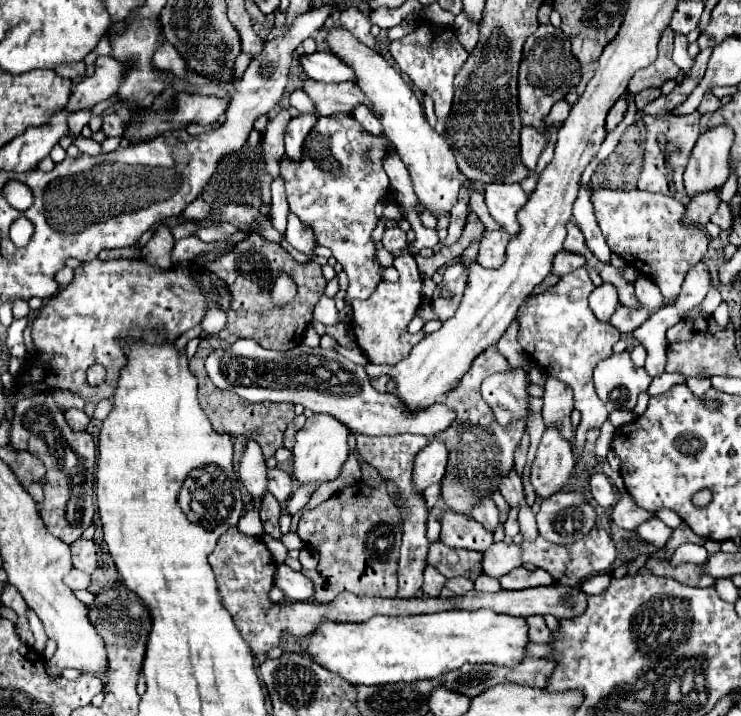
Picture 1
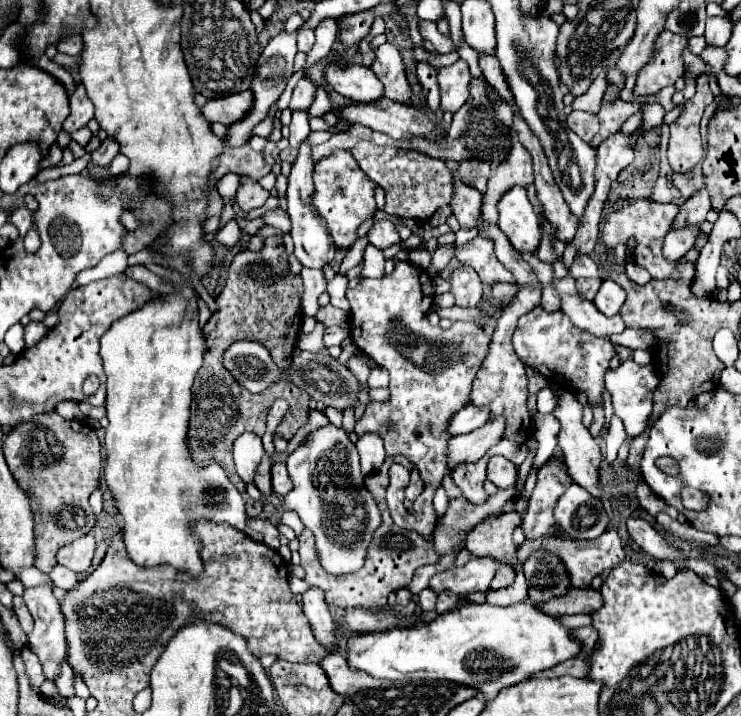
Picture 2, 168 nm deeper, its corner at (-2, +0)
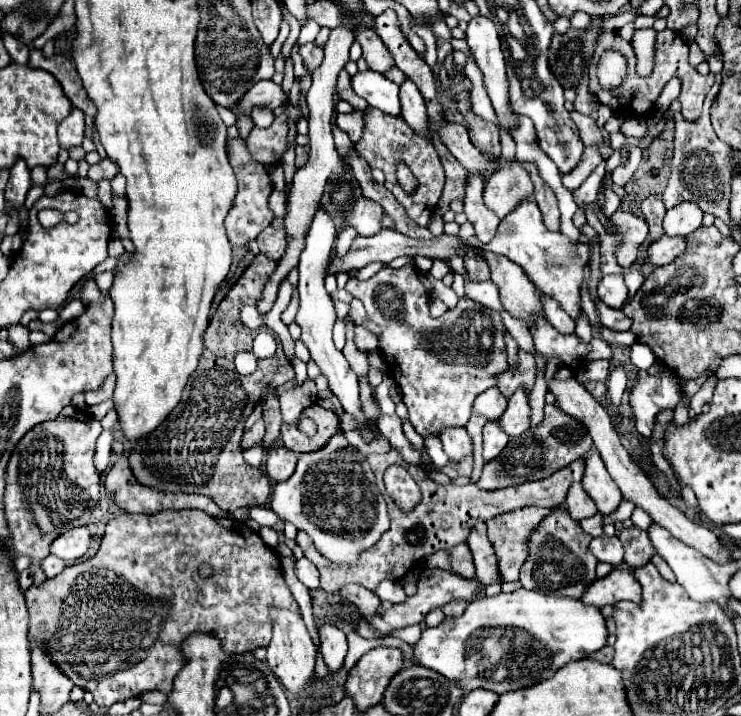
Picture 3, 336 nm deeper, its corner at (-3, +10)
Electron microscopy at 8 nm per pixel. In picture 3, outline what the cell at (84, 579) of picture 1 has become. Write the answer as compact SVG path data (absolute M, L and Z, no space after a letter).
M49 554L49 556L43 560L43 570L45 570L45 574L47 574L49 578L55 578L57 574L61 574L65 566L67 566L67 564L65 564L63 560L59 560L57 556L53 556L53 554Z

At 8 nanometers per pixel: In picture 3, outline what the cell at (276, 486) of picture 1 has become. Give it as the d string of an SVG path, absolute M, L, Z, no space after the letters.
M279 446L279 448L271 448L267 452L267 460L265 460L265 472L271 480L281 482L291 478L291 474L295 472L295 464L297 464L297 454L289 452L287 448Z

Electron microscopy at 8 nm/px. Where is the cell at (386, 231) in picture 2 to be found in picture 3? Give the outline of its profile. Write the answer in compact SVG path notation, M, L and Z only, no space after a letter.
M357 198L355 206L351 204L345 208L345 224L353 226L359 236L373 236L375 232L381 230L381 220L383 220L383 208L381 204L369 200L369 198Z

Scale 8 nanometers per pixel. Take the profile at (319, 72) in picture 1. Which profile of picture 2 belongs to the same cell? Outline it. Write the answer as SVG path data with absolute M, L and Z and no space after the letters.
M330 64L326 68L326 80L338 94L356 104L374 104L384 98L382 82L366 66L340 68L338 64Z

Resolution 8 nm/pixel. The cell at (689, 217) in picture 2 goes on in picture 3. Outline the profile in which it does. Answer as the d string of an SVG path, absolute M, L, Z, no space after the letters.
M681 202L665 214L663 230L667 236L689 236L703 222L703 210L695 202Z

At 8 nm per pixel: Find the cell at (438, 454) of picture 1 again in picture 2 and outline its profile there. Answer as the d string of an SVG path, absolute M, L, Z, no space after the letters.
M498 416L470 434L454 436L450 440L450 468L454 466L454 462L480 460L490 450L490 446L498 444L504 438L504 430L506 430L506 418Z

